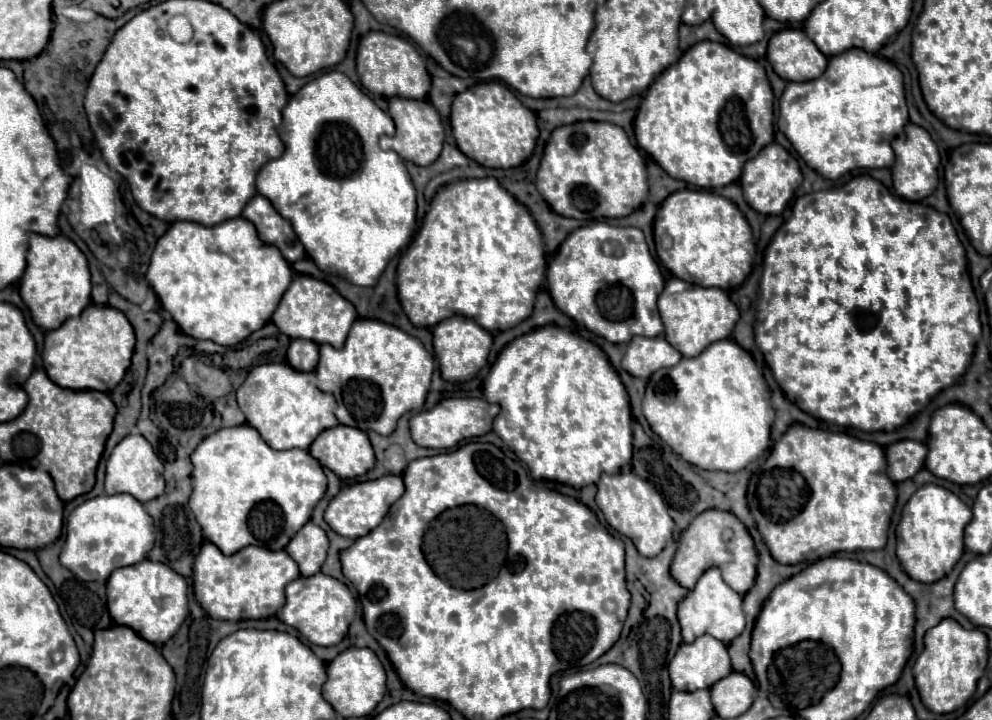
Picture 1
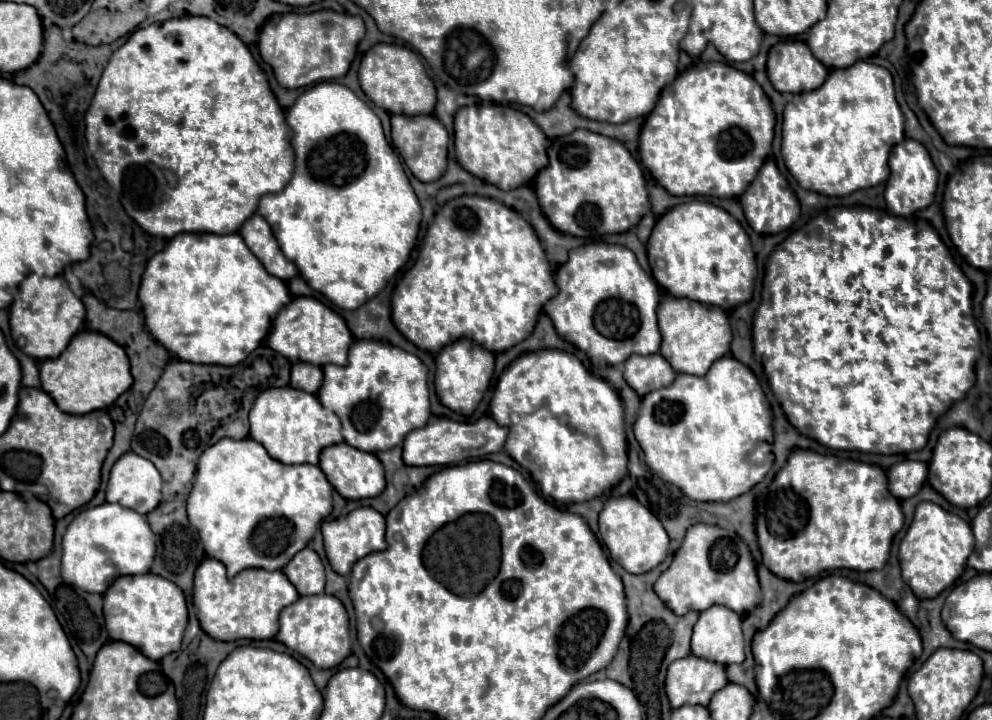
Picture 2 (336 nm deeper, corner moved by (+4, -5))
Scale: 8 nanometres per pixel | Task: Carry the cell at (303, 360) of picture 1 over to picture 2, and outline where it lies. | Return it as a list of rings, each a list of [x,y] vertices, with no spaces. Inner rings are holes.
[[[294,362],[292,364],[292,388],[302,388],[304,392],[316,392],[322,384],[322,368],[308,364],[308,362]]]

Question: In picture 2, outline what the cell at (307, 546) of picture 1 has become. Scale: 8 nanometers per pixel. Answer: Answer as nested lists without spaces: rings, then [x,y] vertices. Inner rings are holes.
[[[306,546],[304,550],[300,550],[282,568],[282,572],[296,586],[296,590],[300,592],[300,596],[322,594],[324,592],[324,582],[326,582],[324,566],[322,566],[322,560],[318,558],[318,554],[310,546]]]

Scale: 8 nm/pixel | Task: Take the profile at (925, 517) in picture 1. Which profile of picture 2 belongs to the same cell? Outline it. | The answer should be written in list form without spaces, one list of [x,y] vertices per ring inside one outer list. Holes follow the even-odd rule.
[[[920,502],[914,512],[914,520],[900,542],[898,560],[902,568],[902,580],[912,592],[924,600],[938,596],[944,588],[952,586],[962,574],[966,560],[974,548],[974,534],[968,522],[960,516],[944,510],[934,502]]]

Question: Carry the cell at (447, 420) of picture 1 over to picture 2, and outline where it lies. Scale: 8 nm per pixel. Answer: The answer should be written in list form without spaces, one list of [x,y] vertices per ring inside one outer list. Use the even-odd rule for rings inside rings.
[[[434,416],[426,426],[406,434],[402,458],[408,466],[448,466],[468,458],[482,458],[486,454],[500,452],[504,440],[506,440],[506,428],[498,426],[490,416],[482,416],[476,422],[458,422]]]

